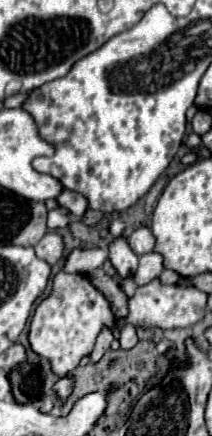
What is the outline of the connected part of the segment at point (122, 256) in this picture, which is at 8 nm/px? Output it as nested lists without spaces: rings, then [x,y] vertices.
[[[122,235],[122,237],[116,237],[112,243],[110,243],[110,261],[112,265],[116,267],[118,275],[122,277],[128,277],[128,275],[134,275],[136,273],[136,267],[138,267],[138,257],[134,255],[134,251],[130,249],[128,245],[128,239]]]

